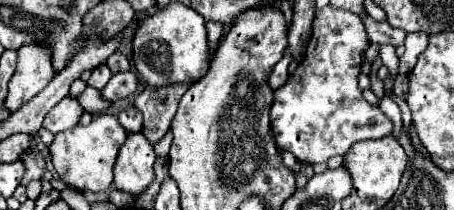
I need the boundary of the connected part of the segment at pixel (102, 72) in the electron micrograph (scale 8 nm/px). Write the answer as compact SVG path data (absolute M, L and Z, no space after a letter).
M102 64L102 66L98 66L98 68L92 70L92 76L88 78L88 86L96 88L96 90L102 90L102 88L108 84L110 76L112 76L110 68L108 68L106 64Z

